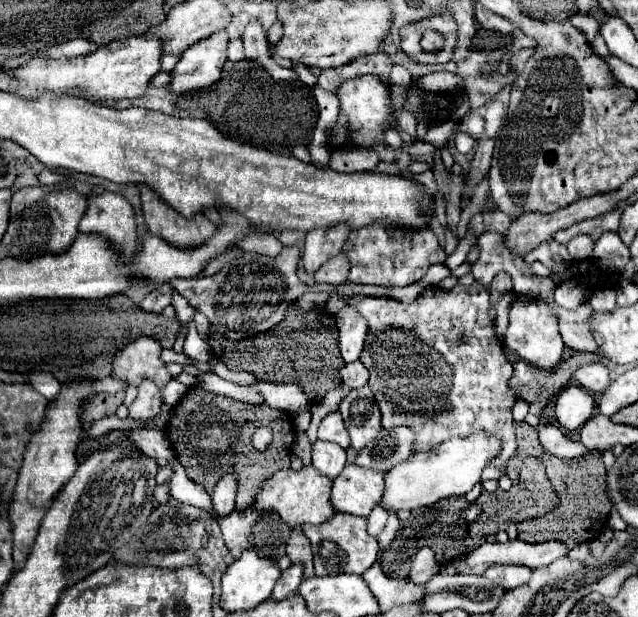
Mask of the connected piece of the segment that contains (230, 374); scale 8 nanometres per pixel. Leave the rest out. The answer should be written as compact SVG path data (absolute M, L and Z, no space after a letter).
M213 360L213 373L222 379L229 380L235 385L250 386L255 381L255 376L252 372L242 370L227 370L219 360Z

